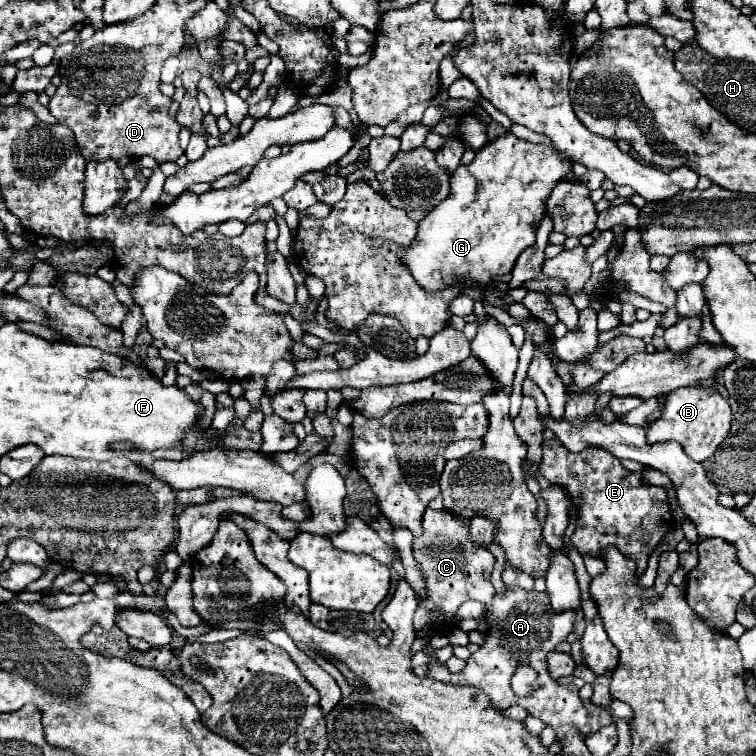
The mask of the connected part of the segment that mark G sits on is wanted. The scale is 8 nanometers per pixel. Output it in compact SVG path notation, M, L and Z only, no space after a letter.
M506 134L506 136L502 136L502 138L498 138L498 140L490 142L490 144L486 144L484 148L476 150L476 156L474 156L472 164L468 164L468 166L458 166L458 168L456 168L456 172L454 172L452 178L450 178L450 194L448 194L448 198L446 198L444 202L440 202L430 214L426 214L426 218L418 224L418 234L416 234L414 242L412 242L406 250L398 252L396 256L402 260L404 266L408 266L408 270L410 270L412 276L414 276L414 280L416 280L426 292L440 292L440 290L450 288L450 286L490 286L492 280L498 280L500 276L510 274L512 268L514 268L516 258L518 258L526 248L530 248L530 246L534 244L534 238L536 238L536 222L544 216L544 200L548 198L548 192L552 192L552 188L556 186L556 182L558 182L564 174L568 174L570 170L572 170L572 164L570 164L570 162L562 162L562 160L558 158L556 150L546 148L546 146L542 146L542 144L532 144L532 142L526 142L526 140L518 140L518 138L514 138L512 134Z

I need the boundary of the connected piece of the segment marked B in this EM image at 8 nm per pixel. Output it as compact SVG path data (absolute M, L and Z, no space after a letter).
M688 386L688 388L678 388L676 392L670 392L666 396L664 414L652 426L648 426L646 438L650 444L674 440L674 442L682 444L684 452L692 460L704 462L726 440L726 436L730 432L730 424L732 424L730 404L714 388Z

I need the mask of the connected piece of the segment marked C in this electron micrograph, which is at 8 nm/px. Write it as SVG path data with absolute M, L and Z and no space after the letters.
M428 508L424 512L422 526L424 534L414 540L414 558L422 566L422 574L428 586L428 600L432 600L440 608L440 616L446 618L446 624L452 624L462 602L488 602L496 594L490 582L494 556L486 548L474 546L468 526L448 510Z

